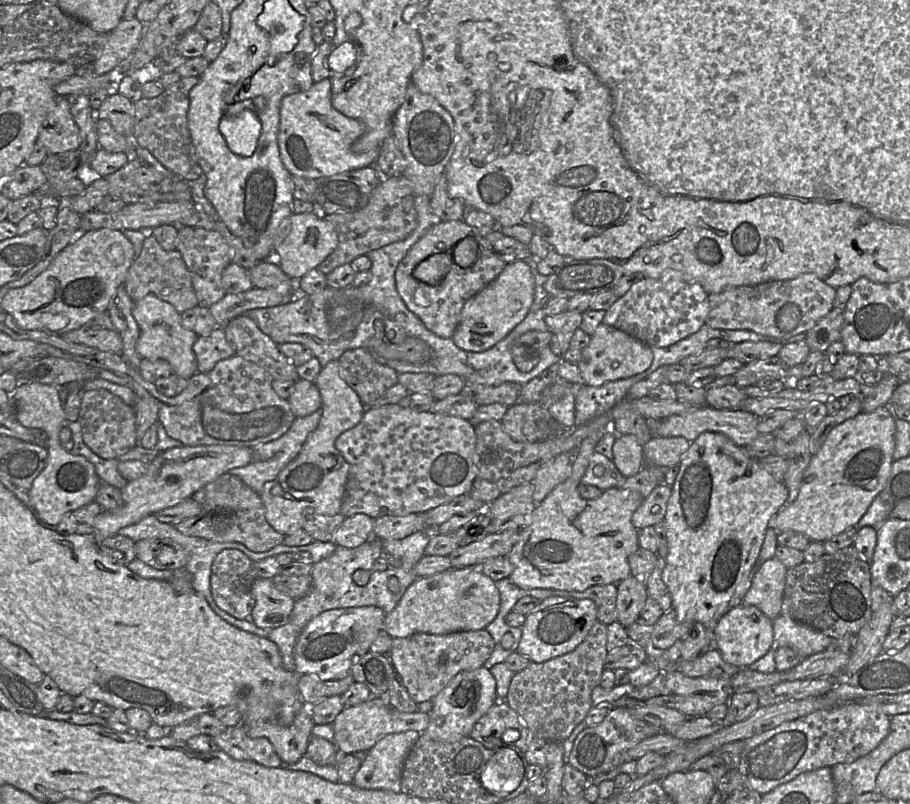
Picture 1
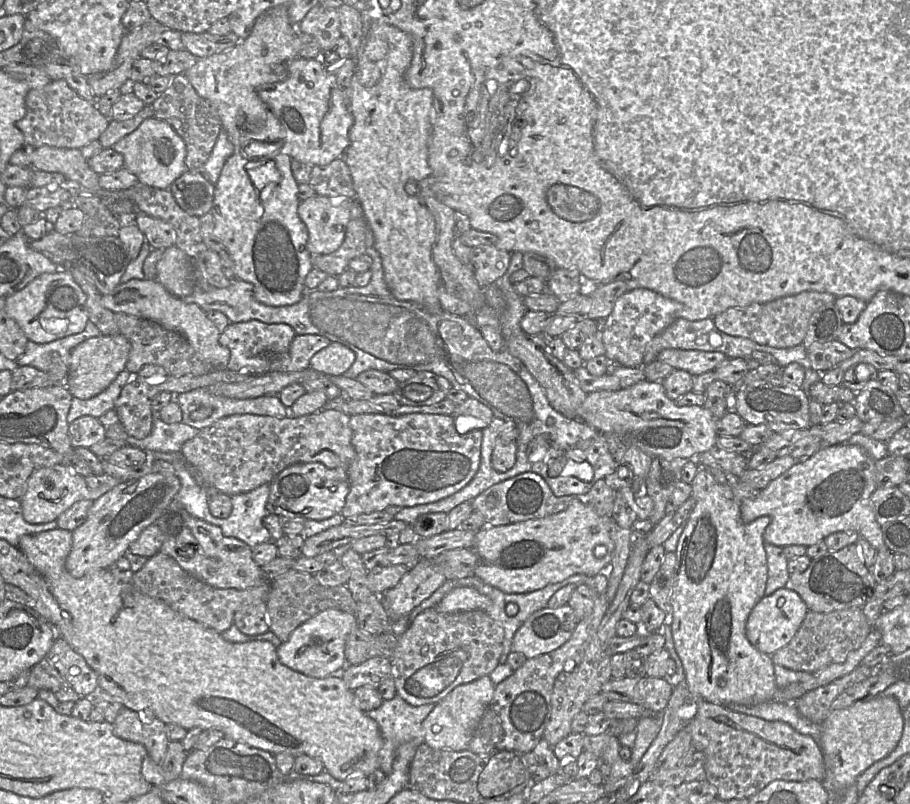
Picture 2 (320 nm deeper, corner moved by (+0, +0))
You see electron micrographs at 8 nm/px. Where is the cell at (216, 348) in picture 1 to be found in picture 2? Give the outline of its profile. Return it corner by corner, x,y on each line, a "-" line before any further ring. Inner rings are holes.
258,320
230,322
219,336
219,343
230,351
226,369
235,372
244,371
252,375
280,372
282,364
286,363
289,347
295,336
293,328
283,323
267,324

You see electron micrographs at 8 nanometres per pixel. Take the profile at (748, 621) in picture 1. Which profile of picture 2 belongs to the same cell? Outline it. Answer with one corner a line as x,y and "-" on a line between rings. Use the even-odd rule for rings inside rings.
780,588
771,595
764,596
753,607
746,621
746,637
758,651
771,656
792,640
807,612
807,605
797,592

